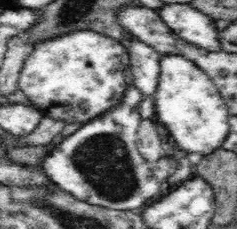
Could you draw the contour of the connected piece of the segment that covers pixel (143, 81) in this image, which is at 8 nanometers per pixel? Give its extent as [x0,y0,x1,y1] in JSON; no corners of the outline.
[125,40,161,97]

